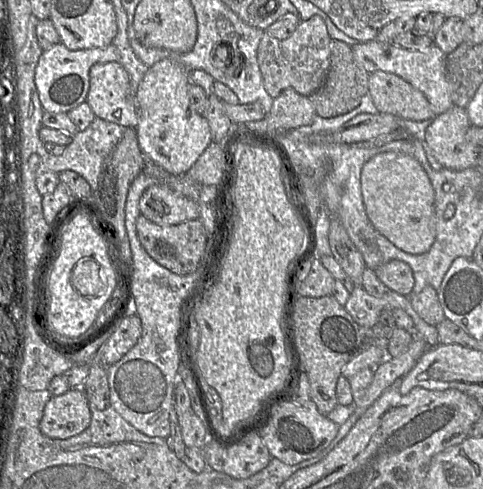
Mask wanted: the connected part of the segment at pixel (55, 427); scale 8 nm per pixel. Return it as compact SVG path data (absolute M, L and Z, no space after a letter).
M69 388L65 393L53 395L46 403L40 421L40 431L51 439L68 439L82 433L90 424L89 399L82 388Z

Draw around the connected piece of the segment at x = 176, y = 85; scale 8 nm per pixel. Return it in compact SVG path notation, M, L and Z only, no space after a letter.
M162 59L148 67L136 91L139 121L135 127L144 155L172 175L184 175L212 143L209 124L190 105L189 72L180 64Z

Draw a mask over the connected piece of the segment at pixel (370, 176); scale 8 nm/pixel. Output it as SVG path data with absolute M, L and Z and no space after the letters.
M398 152L377 154L364 164L360 183L367 218L381 236L408 254L430 249L436 236L435 191L417 159Z

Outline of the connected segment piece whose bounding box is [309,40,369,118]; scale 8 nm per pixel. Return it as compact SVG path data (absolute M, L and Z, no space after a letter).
M332 40L330 43L330 67L323 85L309 96L315 114L321 118L334 118L354 110L368 93L369 73L359 65L348 44Z

